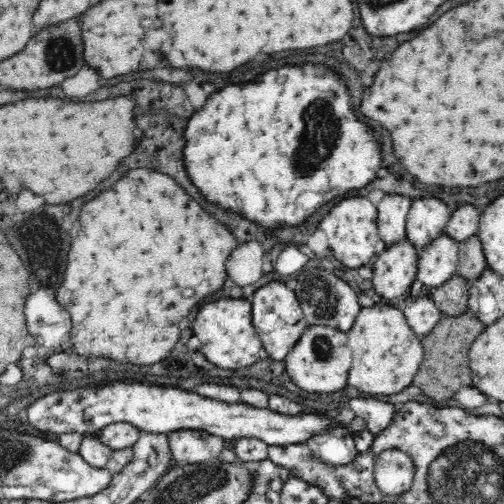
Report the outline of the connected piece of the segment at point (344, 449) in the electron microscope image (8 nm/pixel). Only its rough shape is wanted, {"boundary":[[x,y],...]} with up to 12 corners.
{"boundary":[[332,430],[306,443],[326,464],[348,464],[358,454],[352,431]]}

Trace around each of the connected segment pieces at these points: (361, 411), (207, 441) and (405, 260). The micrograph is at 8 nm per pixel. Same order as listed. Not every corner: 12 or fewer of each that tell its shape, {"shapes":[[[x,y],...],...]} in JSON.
{"shapes":[[[364,394],[348,404],[373,435],[385,430],[397,407]],[[202,429],[169,433],[175,464],[216,458],[225,439]],[[402,238],[375,256],[370,283],[382,300],[410,290],[417,248]]]}

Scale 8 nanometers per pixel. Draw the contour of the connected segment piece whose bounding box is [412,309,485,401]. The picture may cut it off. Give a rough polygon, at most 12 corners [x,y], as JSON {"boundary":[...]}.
{"boundary":[[469,309],[421,338],[414,386],[434,400],[472,384],[469,346],[485,325]]}

